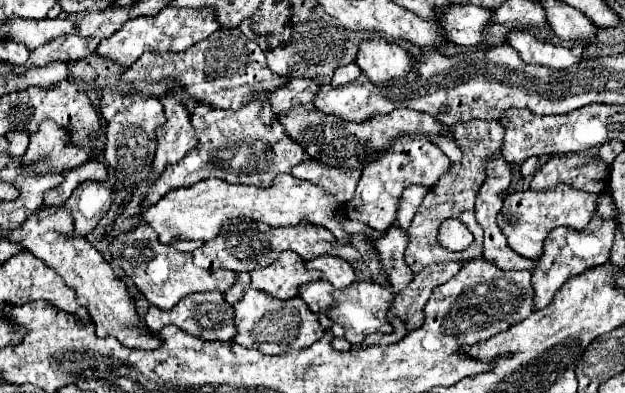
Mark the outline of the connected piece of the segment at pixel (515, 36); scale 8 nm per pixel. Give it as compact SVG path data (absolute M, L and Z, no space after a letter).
M512 30L508 34L508 44L520 54L520 58L528 64L538 64L554 70L564 70L580 62L578 56L574 56L572 50L564 46L554 46L548 42L538 40L526 30Z

